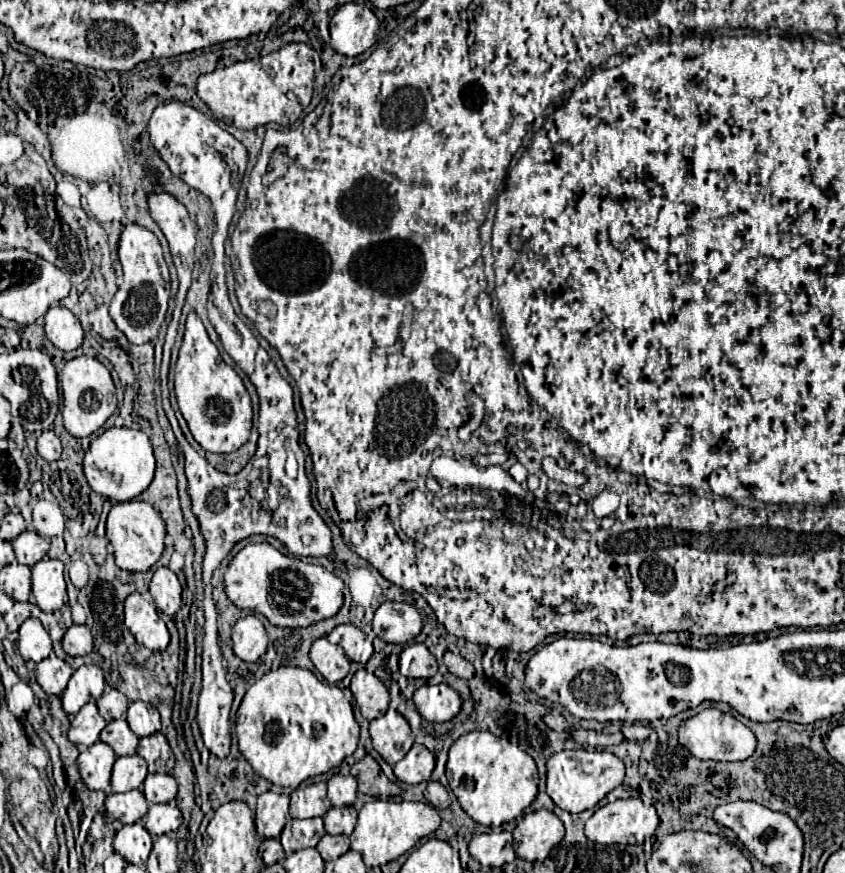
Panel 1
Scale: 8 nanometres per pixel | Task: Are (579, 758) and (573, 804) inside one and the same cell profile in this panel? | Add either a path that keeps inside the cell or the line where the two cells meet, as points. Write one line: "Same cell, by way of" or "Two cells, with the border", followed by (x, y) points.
Same cell, by way of (576, 773)

